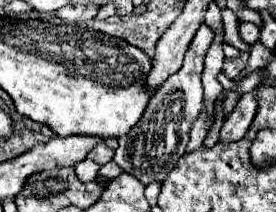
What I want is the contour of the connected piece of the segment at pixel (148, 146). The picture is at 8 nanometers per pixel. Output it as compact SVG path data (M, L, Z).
M203 22L189 44L189 50L185 54L183 66L179 72L171 74L169 80L165 80L149 100L149 106L137 126L129 130L127 136L119 138L119 148L115 150L113 162L121 166L127 174L135 176L143 184L149 184L153 180L165 180L165 176L173 170L177 160L183 156L185 146L189 142L189 130L195 122L201 102L203 102L203 84L201 84L201 72L203 72L203 60L205 54L213 42L215 34L213 30Z

